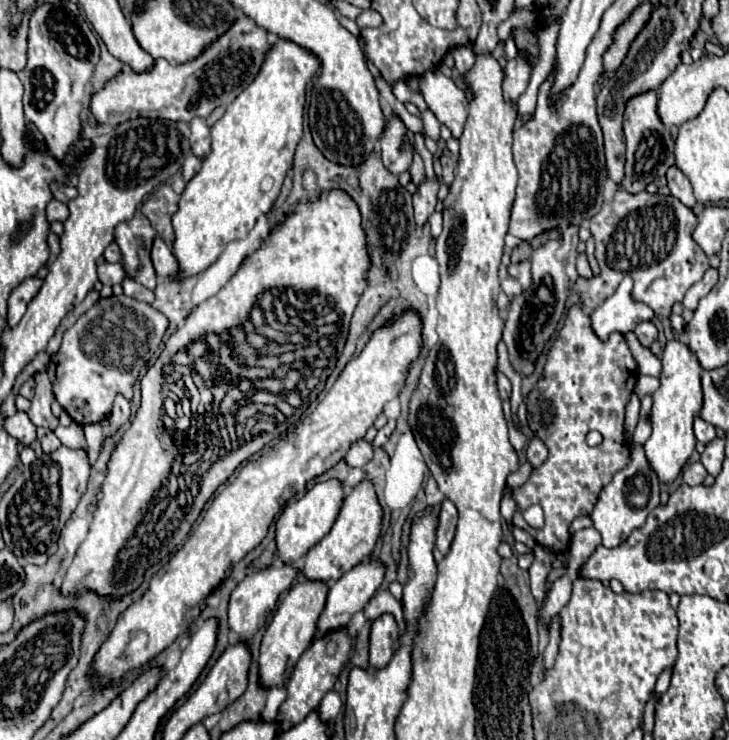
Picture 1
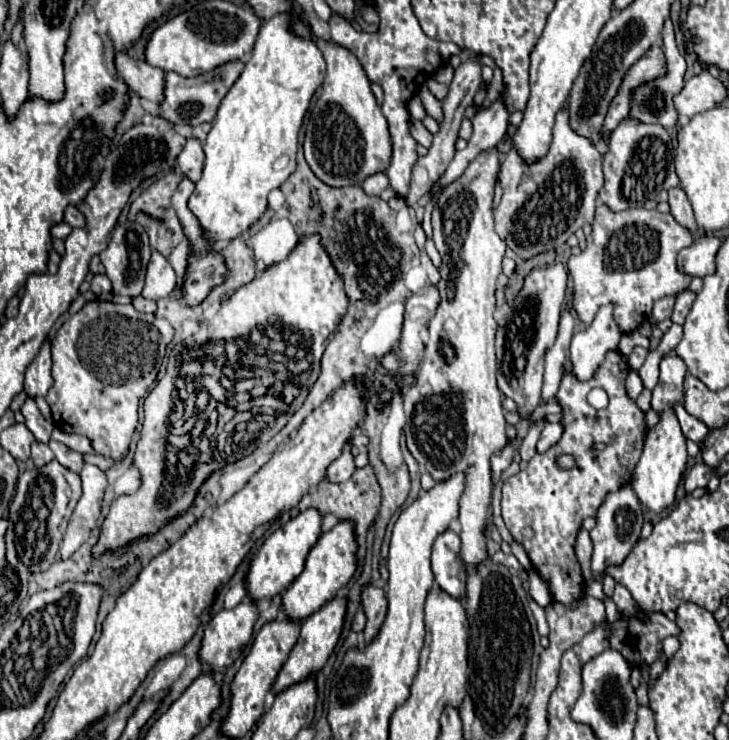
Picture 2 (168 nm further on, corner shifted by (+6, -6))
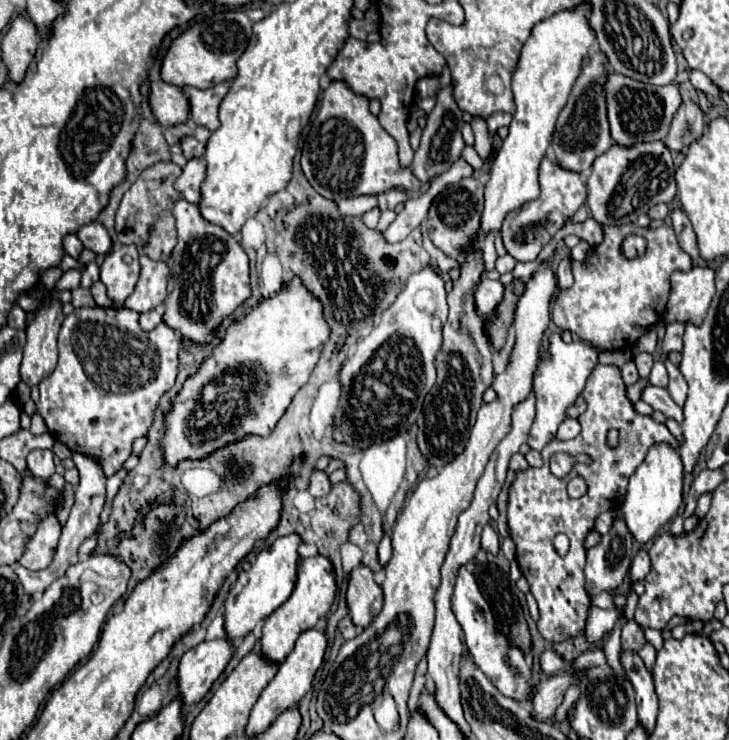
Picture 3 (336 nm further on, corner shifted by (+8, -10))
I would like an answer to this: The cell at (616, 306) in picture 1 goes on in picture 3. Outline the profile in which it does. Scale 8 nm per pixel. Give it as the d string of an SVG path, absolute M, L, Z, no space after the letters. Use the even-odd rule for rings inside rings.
M560 334L550 336L550 356L546 360L540 360L538 370L534 374L534 394L536 394L536 420L530 430L528 446L534 450L542 450L550 440L556 438L556 430L560 422L566 418L568 406L576 402L576 398L582 394L588 374L598 364L598 350L594 346L588 346L586 342L562 342Z

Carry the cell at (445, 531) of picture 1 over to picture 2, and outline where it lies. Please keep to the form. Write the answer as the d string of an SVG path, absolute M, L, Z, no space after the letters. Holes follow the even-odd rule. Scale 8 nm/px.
M448 528L444 530L432 546L432 572L442 590L450 596L460 596L466 592L466 572L456 560L460 548L458 534Z

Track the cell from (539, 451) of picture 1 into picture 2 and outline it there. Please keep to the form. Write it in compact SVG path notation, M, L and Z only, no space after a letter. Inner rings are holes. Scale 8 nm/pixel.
M546 424L542 434L540 434L540 440L536 444L536 452L546 452L550 446L554 446L558 442L558 438L562 436L562 426L560 424Z

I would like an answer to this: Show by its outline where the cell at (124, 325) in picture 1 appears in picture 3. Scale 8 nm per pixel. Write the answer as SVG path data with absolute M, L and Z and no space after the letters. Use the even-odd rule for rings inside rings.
M76 308L62 322L58 350L60 358L56 368L40 382L36 414L44 418L54 440L60 440L72 452L80 452L96 460L106 478L110 478L132 454L134 440L150 430L160 398L176 382L180 336L174 330L168 330L164 324L150 332L140 330L138 314L128 308Z

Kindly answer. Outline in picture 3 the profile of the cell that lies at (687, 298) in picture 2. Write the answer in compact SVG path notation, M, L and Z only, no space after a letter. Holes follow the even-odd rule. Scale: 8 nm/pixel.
M680 324L666 326L666 336L662 340L662 354L664 356L682 350L682 334L684 334L684 326L680 326Z

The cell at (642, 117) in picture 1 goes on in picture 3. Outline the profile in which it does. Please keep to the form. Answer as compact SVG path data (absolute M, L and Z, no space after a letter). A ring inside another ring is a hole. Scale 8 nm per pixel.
M646 142L644 146L632 146L632 150L624 150L622 146L614 144L608 152L596 158L586 180L586 188L590 214L602 226L636 222L636 218L640 214L646 214L652 206L660 202L672 202L678 192L674 182L672 156L668 150L664 150L662 142Z

